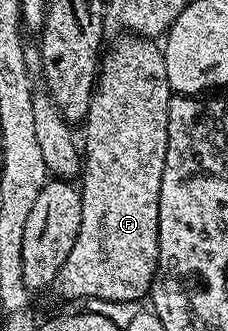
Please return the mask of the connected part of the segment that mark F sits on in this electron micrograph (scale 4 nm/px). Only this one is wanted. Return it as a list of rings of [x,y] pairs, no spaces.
[[[125,38],[125,42],[110,47],[105,58],[103,55],[98,85],[92,91],[92,103],[82,126],[82,224],[54,283],[54,290],[64,298],[140,302],[149,297],[156,278],[158,196],[162,192],[162,168],[166,168],[168,109],[174,95],[166,80],[163,49],[151,38]]]

